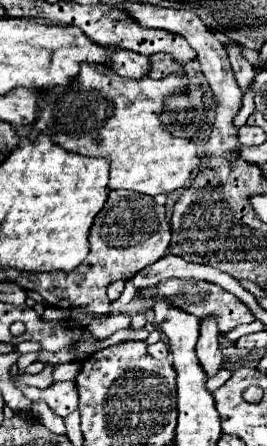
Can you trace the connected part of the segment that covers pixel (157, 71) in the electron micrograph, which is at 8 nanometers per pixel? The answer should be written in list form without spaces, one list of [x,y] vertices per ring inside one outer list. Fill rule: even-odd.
[[[159,53],[159,55],[151,55],[151,63],[153,63],[153,71],[151,77],[153,79],[161,79],[163,75],[167,77],[169,73],[187,73],[185,67],[181,63],[177,63],[171,55],[167,53]]]

